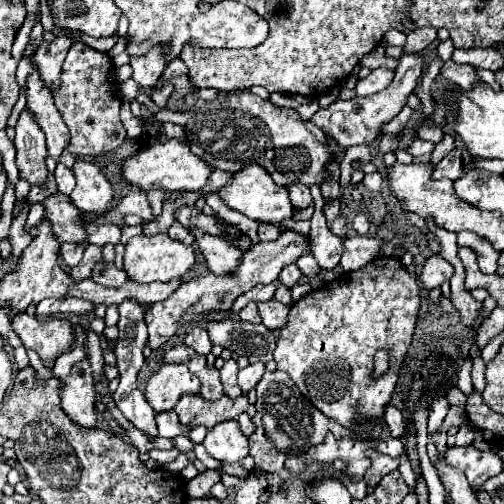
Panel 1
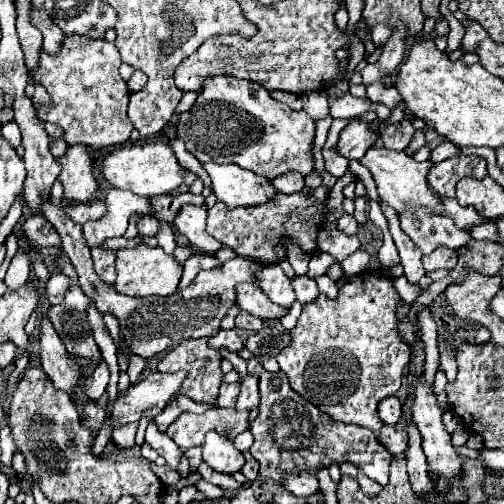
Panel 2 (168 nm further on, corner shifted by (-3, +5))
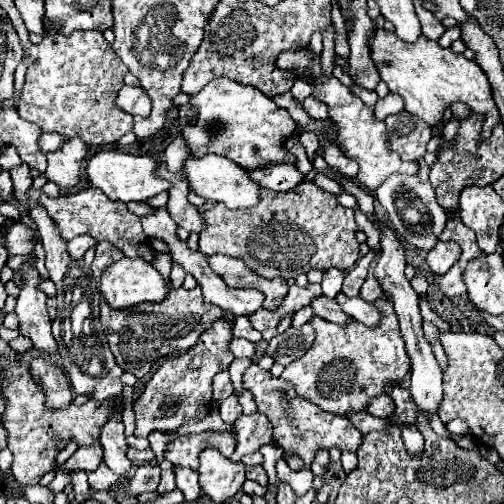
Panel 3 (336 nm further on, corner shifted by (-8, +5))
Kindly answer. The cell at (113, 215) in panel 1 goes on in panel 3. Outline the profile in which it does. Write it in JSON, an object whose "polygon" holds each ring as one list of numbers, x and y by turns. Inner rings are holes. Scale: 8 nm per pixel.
{"polygon":[[78,235,74,239,68,241,68,253,74,257,74,259,82,259,84,253,90,249,90,247,96,247,96,239,92,235]]}

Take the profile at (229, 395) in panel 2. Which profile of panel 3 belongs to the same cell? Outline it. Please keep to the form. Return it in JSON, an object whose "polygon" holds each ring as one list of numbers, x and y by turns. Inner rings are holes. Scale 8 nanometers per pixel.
{"polygon":[[230,395,220,403,220,417,224,419,224,423,234,423,240,413,242,413,242,405,236,395]]}

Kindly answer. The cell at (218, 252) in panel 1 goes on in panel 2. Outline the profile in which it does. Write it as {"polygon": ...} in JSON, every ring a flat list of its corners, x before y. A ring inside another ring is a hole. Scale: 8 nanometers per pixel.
{"polygon":[[183,205,179,215,175,217,173,225,177,227,179,233,187,235,193,245,197,245,203,251,215,253,223,245,219,245,219,241,215,241,205,231,205,219,207,219,207,207,205,205,201,205,201,207,197,207,197,205]]}

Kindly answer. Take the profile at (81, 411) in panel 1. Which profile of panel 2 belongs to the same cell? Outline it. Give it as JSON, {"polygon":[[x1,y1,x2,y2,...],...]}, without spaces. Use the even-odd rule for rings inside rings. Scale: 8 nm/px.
{"polygon":[[43,317,39,323,39,347,43,371,49,375,57,389,73,395,73,389,79,385,81,373,77,369,77,363,67,355,61,337,47,317]]}

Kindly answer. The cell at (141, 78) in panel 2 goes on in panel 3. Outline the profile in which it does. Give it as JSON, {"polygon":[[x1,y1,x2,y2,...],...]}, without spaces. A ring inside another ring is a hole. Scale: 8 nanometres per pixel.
{"polygon":[[124,85,118,93,116,103,120,105,120,109,124,109,126,113,132,115,140,115,140,117,148,117,148,111,152,109,152,99,148,95,148,91,144,87,128,87]]}

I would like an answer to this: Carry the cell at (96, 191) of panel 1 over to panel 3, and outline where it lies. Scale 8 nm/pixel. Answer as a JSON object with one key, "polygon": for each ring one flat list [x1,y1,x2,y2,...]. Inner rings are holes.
{"polygon":[[72,137,64,141,60,151,46,155,48,157,48,169,44,173,46,179,56,183,60,191,76,187,80,183,80,173,82,173,86,153,88,147,84,141,80,141,80,137]]}

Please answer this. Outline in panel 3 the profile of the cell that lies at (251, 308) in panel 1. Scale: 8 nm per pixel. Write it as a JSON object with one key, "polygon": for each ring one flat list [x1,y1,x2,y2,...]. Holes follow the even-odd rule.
{"polygon":[[236,317,234,337,244,337,244,339,248,339,252,343,258,343,262,339,262,333,252,327,252,323,250,323,248,317]]}

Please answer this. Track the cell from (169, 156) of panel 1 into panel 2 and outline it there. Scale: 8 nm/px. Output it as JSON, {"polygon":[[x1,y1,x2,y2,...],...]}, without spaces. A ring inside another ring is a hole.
{"polygon":[[147,143,147,145,127,145,123,149,113,151,111,155,107,155,101,163,101,171,103,171,103,179,109,181,115,189,127,189,135,195,141,197,153,197,153,195,163,195,163,193,171,193,177,191,177,187,181,183,191,185,197,177,191,171,185,171,175,155,173,149,165,143]]}

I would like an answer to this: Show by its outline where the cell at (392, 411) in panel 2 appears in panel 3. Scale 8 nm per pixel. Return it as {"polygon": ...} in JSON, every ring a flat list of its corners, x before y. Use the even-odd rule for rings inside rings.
{"polygon":[[376,397,376,401,372,401,372,405,368,405,368,413,372,413,374,417,380,419,388,419,394,413,394,401,390,397]]}

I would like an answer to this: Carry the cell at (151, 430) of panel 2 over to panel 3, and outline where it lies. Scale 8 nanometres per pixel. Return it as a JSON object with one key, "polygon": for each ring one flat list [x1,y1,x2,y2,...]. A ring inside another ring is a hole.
{"polygon":[[174,465,174,473,176,473,176,485,184,493,186,501,198,499,200,485,198,485,198,473,196,473,196,469]]}

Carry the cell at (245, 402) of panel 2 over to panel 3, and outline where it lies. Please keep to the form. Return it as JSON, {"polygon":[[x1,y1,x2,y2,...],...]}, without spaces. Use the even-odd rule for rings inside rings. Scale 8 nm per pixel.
{"polygon":[[256,411,256,413,242,413,236,423,234,423,236,435,238,435,238,447,232,453,230,459,240,461,246,453,258,451,264,443,270,443,270,435,272,435,272,427,270,421,264,413]]}

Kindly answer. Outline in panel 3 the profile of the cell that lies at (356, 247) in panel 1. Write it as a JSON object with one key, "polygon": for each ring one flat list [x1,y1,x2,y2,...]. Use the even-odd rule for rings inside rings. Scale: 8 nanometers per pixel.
{"polygon":[[302,181,296,189,276,193,270,189,260,191,260,203,252,209,238,209,230,211,224,203,216,203,210,211,204,213,206,217,206,229,200,233,200,251,204,255,224,253,230,257,242,259,252,271,266,279,274,277,296,277,300,273,306,273,310,267,316,267,320,271,326,271,330,267,338,267,342,271,356,265,360,257,358,241,356,241,356,225,354,209,346,209,340,205,336,197,324,189,320,189,316,183]]}

